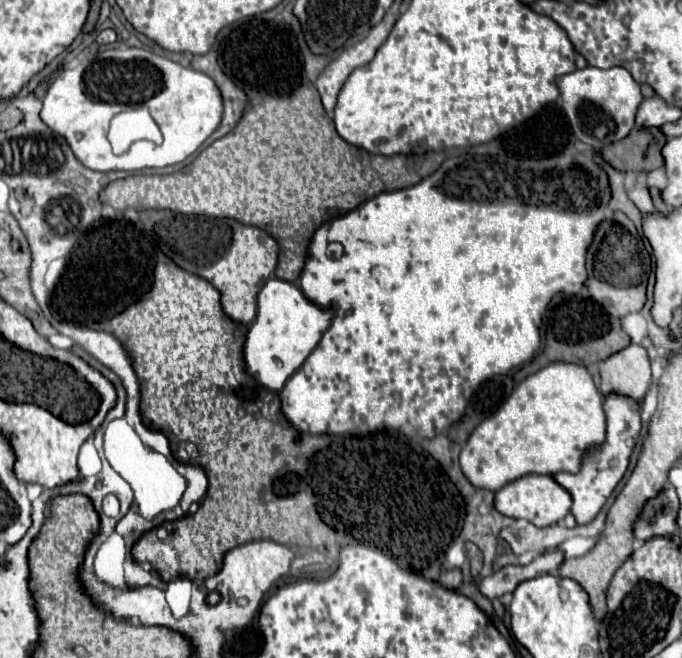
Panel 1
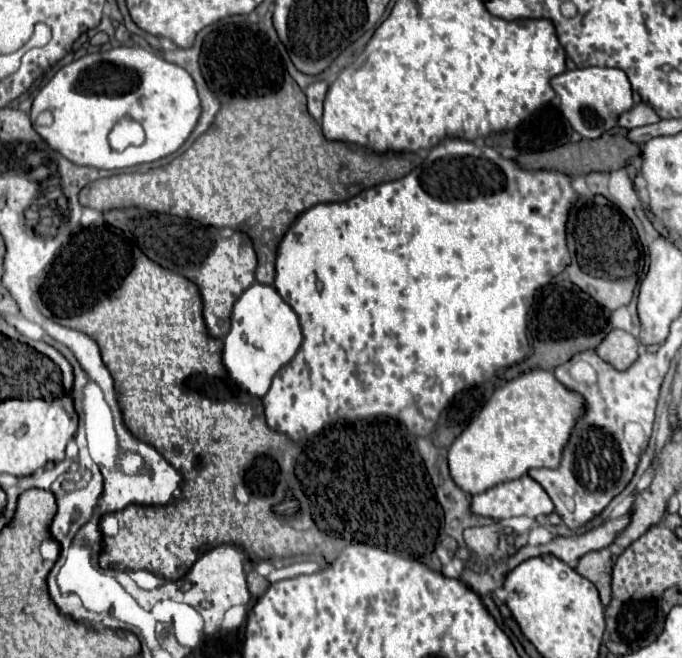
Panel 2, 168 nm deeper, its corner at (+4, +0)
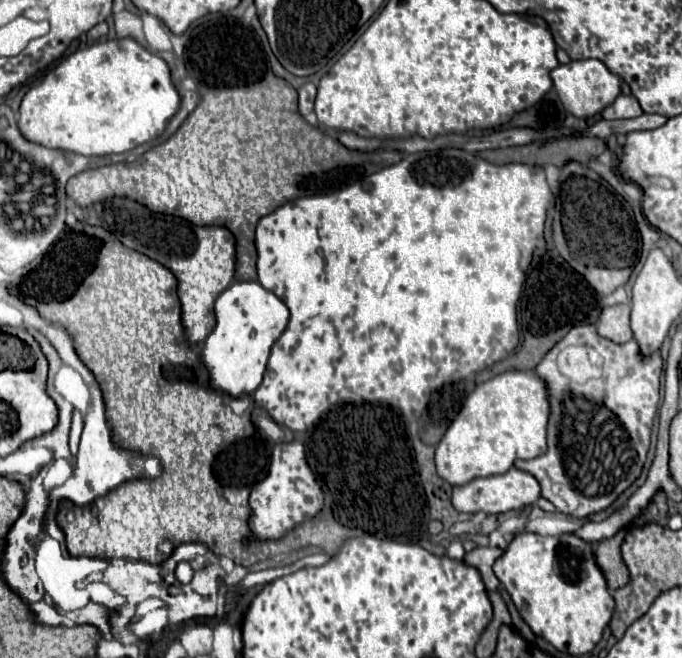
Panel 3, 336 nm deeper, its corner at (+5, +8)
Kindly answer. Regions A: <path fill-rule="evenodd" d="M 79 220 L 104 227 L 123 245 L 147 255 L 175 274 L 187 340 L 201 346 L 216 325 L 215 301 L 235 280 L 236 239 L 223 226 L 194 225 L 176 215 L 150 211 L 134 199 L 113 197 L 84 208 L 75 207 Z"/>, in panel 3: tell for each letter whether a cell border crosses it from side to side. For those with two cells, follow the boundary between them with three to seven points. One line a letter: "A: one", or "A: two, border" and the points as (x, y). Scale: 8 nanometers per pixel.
A: one

